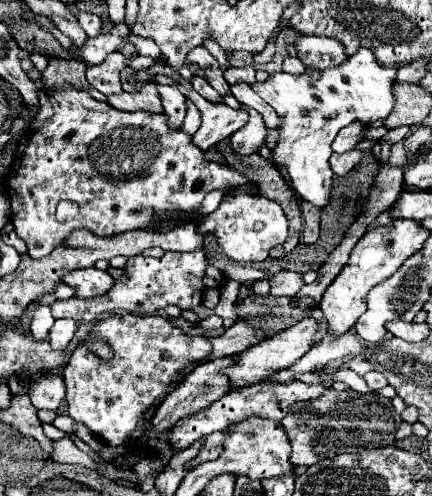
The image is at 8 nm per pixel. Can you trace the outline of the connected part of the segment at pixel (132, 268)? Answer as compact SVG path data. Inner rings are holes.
M166 252L162 258L136 255L124 266L126 277L117 279L114 290L108 294L84 300L77 297L68 300L57 300L51 305L52 316L57 318L72 318L76 324L88 324L96 320L102 312L127 309L138 315L152 315L158 310L164 310L168 304L176 304L182 310L194 310L202 302L202 276L208 266L206 252Z

